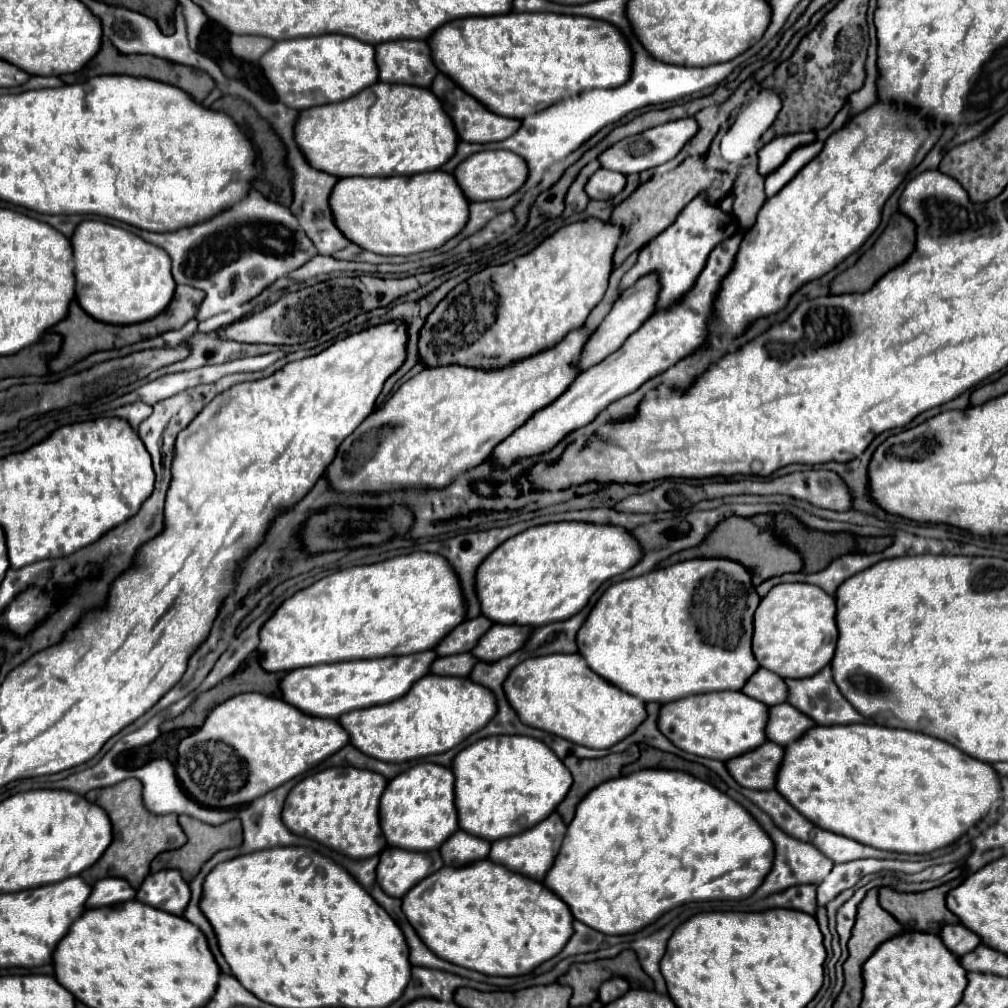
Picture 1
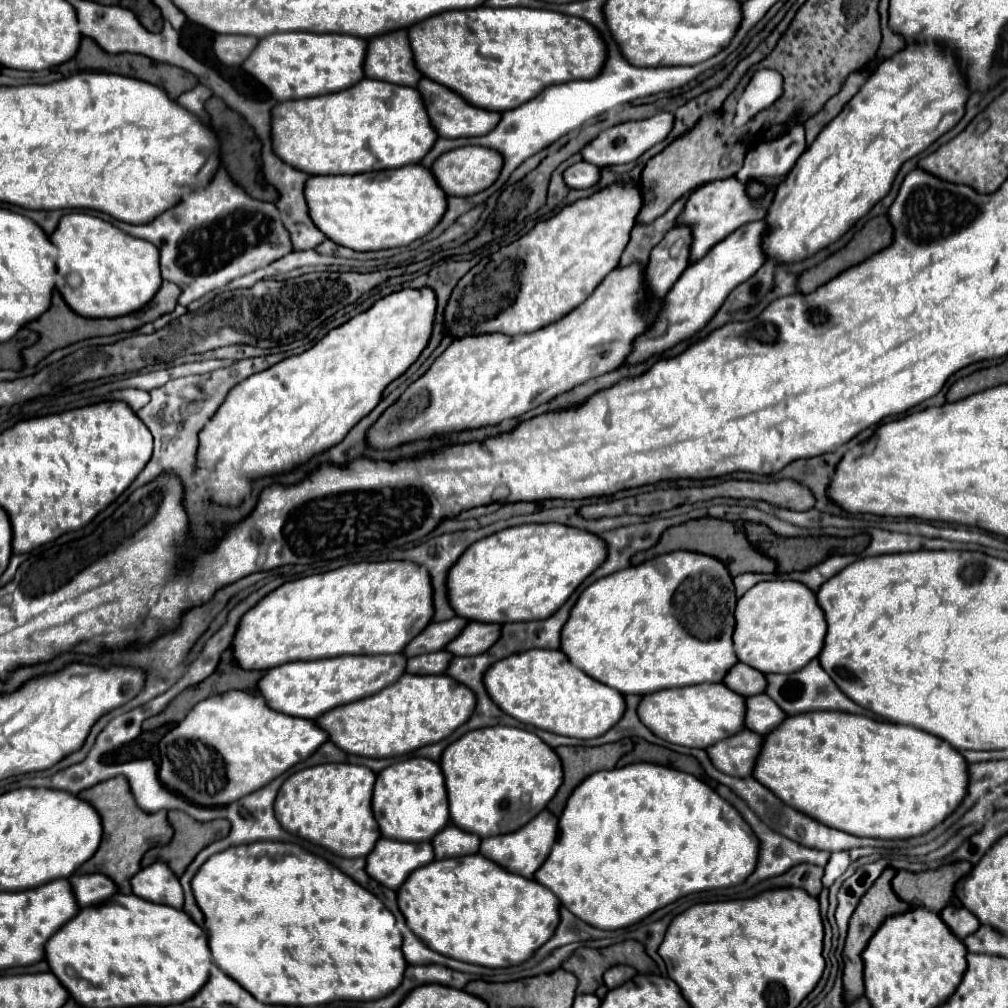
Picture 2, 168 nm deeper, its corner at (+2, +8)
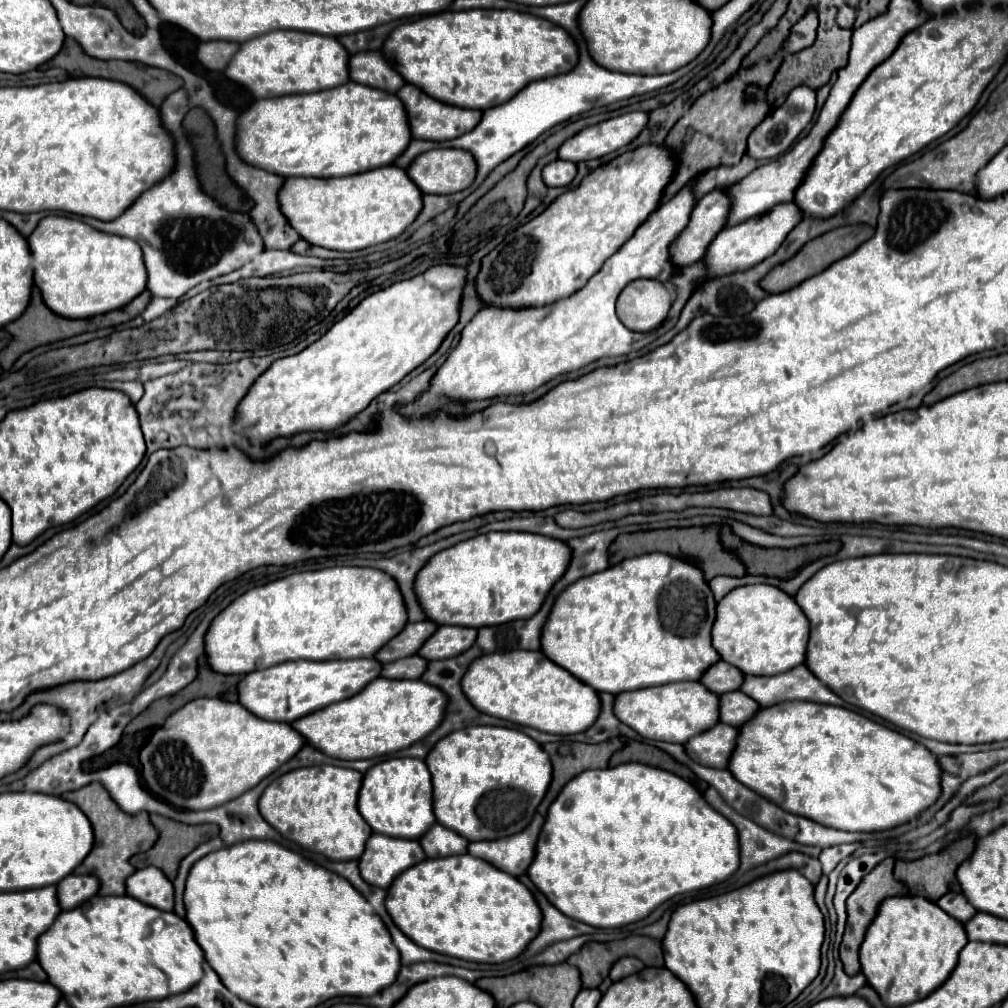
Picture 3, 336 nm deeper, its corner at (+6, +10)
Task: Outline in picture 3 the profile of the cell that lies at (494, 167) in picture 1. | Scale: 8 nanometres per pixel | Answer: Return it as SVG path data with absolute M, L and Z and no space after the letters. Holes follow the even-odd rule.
M436 148L420 154L410 164L408 174L424 194L456 194L472 186L476 168L468 150Z

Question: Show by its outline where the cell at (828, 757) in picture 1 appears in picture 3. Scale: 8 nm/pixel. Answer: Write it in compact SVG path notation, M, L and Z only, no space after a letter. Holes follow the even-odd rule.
M784 702L776 704L772 708L760 708L760 712L740 728L740 744L736 744L736 756L732 756L732 768L728 768L736 780L742 784L748 784L754 792L760 792L774 804L780 804L780 808L798 814L798 816L808 816L810 820L816 820L824 826L830 828L840 828L846 832L880 832L880 830L890 830L900 824L906 824L914 818L918 818L926 808L930 808L938 798L940 798L940 762L934 752L924 748L924 744L892 730L886 726L880 726L868 718L864 718L858 712L840 708L840 706L824 706L816 702Z

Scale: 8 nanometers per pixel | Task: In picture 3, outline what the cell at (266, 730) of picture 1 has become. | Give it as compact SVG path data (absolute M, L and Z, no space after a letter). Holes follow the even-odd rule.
M196 698L176 710L164 726L160 726L150 742L140 752L142 778L146 788L160 800L182 810L208 810L254 788L262 778L286 764L300 748L306 738L296 732L288 722L270 722L248 712L240 702L226 702L220 698Z

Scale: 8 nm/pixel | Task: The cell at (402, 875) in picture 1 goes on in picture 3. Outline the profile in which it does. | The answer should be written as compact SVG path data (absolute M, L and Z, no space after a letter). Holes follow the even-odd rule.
M372 834L360 856L360 874L372 886L390 888L406 868L420 860L426 860L426 854L418 840Z

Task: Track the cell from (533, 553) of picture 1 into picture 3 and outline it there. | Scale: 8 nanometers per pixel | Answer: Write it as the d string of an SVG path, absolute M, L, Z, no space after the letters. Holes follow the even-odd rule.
M488 532L458 542L430 558L416 576L416 594L428 620L436 624L482 628L532 618L544 604L556 580L564 576L570 558L572 548L550 536L532 532Z

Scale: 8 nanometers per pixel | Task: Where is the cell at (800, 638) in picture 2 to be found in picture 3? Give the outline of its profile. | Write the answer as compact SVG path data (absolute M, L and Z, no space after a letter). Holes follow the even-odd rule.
M752 584L734 588L718 602L712 644L722 660L740 668L744 674L772 676L784 672L806 658L810 624L794 596L768 584Z

